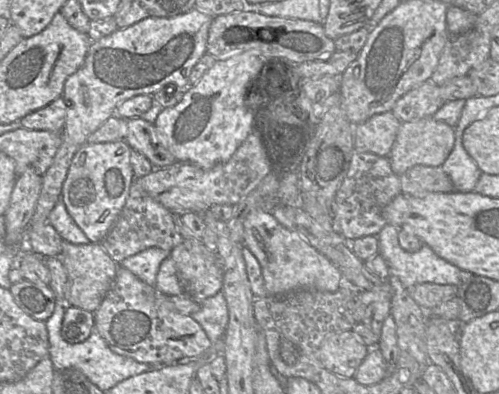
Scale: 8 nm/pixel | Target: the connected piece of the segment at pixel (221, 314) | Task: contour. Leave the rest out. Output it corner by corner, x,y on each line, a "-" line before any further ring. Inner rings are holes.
220,291
197,301
200,302
200,309
190,316
201,325
209,340
214,343
223,337
227,328
228,309
225,297

